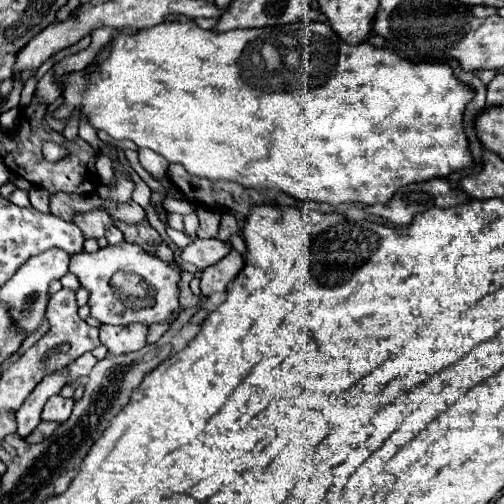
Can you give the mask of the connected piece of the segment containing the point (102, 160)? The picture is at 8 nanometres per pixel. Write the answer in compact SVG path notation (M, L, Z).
M100 154L100 156L98 156L98 160L96 160L96 172L98 172L98 178L100 178L100 182L108 186L108 184L110 184L110 180L114 178L114 170L112 170L112 160L110 160L108 156Z

